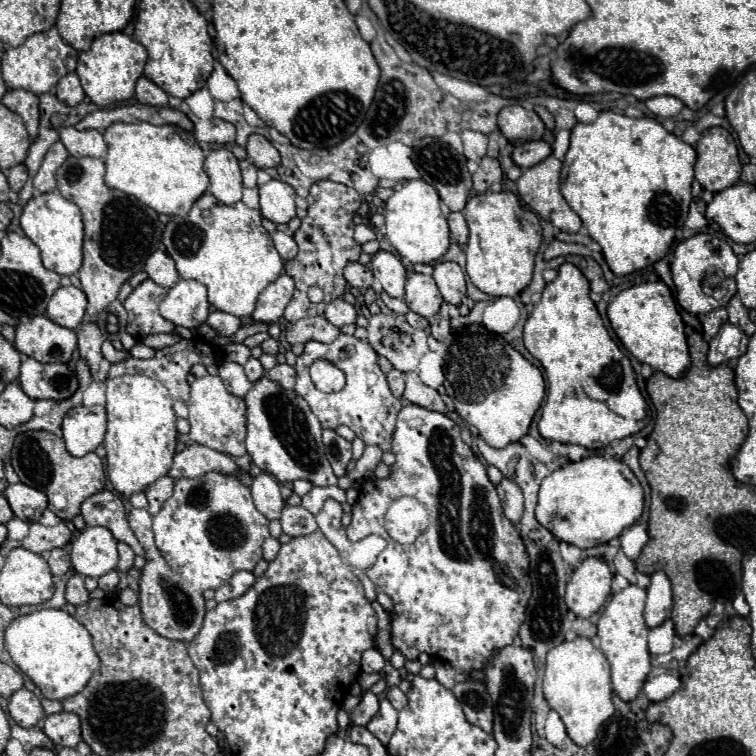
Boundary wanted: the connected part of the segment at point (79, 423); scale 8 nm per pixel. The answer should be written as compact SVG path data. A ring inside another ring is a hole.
M78 406L66 412L64 442L72 456L84 456L96 450L106 434L106 410L104 406Z

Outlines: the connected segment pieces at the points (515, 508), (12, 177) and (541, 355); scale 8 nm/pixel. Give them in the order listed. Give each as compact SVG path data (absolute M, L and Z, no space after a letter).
M502 478L502 482L496 486L496 490L502 500L504 514L508 516L508 520L512 520L512 524L518 524L518 520L522 516L522 508L524 508L524 496L522 496L520 486L508 478Z
M18 164L18 166L10 168L10 170L6 170L6 178L8 178L10 188L12 188L14 192L20 192L20 188L24 186L24 182L26 182L26 178L28 178L28 170L26 170L24 164Z
M562 264L558 270L558 278L546 284L542 300L534 306L532 314L524 324L524 346L542 364L548 378L548 396L538 422L542 438L598 450L614 440L636 434L642 428L647 403L638 390L630 360L608 334L594 302L590 300L590 284L574 264Z

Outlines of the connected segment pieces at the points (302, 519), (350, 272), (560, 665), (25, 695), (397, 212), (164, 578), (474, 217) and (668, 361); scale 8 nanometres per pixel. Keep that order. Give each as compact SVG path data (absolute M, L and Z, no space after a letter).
M286 504L280 518L284 534L296 538L296 536L308 536L318 530L314 516L304 506L290 506Z
M360 262L348 264L346 270L344 270L344 278L350 286L356 286L356 288L370 288L372 282L374 282L374 276L372 276L370 268L360 264Z
M590 638L562 642L548 652L544 670L544 698L548 700L550 708L560 714L562 722L566 724L568 736L578 746L586 746L597 738L604 720L614 714L614 704L610 664L606 656L598 648L594 648Z
M22 688L10 696L8 712L22 728L32 728L44 718L40 700L26 688Z
M408 180L386 200L384 206L386 206L386 236L404 260L412 264L414 262L430 264L446 254L450 246L450 230L436 188L432 188L424 180Z
M132 508L128 512L128 524L134 530L136 538L140 540L140 544L144 548L144 558L146 558L146 566L140 572L140 590L138 590L140 610L142 610L142 618L144 618L146 626L150 626L154 632L158 632L164 638L190 642L200 632L204 612L206 612L206 608L204 608L206 602L202 598L202 592L186 586L186 580L182 580L182 576L178 576L168 566L168 562L156 548L154 534L152 534L152 516L148 514L148 510Z
M484 192L468 198L462 211L469 228L469 239L464 250L466 255L465 271L472 284L490 296L518 296L532 280L534 270L534 256L542 242L542 228L538 216L524 208L516 194L504 192Z
M662 280L644 282L622 290L608 306L608 320L626 350L640 362L650 364L654 370L660 370L672 378L680 378L690 366L684 322L678 314L670 288Z

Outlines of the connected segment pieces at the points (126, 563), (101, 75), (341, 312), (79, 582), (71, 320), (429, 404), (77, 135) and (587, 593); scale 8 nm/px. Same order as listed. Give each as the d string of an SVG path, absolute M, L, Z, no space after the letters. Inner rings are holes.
M118 544L118 554L120 554L120 562L118 562L118 572L128 572L130 568L132 568L132 564L134 564L134 552L132 552L132 548L128 548L126 544Z
M110 32L98 36L92 42L90 50L80 52L76 74L82 82L86 97L100 108L104 108L110 104L124 103L134 96L134 86L142 76L146 58L146 48L140 42L132 40L124 32Z
M336 298L332 300L330 304L326 304L326 310L324 310L324 318L334 324L334 326L344 326L344 324L354 324L356 322L356 306L348 304L346 300L342 298Z
M74 574L66 586L66 600L74 606L88 602L88 590L84 588L84 580L80 574Z
M76 286L58 288L46 308L46 316L52 322L70 330L76 330L80 326L84 312L86 312L86 296Z
M416 372L406 374L406 390L404 390L404 400L410 404L422 406L426 410L436 410L436 412L446 412L446 406L440 398L440 394L426 384L422 384L420 376Z
M66 126L60 130L60 142L66 146L68 154L76 158L106 156L106 142L100 130L78 130L76 126Z
M586 558L580 568L572 572L572 578L566 586L568 608L580 618L590 618L604 606L612 590L612 576L614 574L606 560Z

